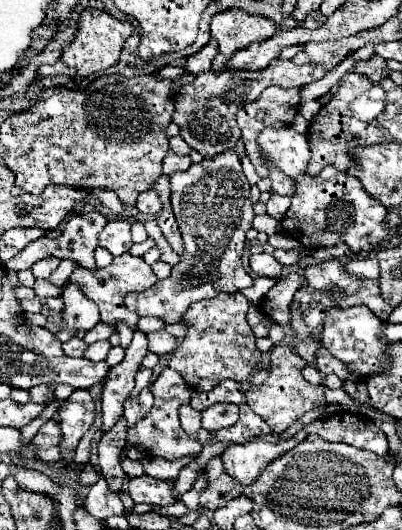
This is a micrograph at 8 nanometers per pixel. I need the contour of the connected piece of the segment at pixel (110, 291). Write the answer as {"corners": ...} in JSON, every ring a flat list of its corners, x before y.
{"corners":[[129,252,117,256,107,268,101,268,95,274,89,274,87,270,75,270,71,278,77,278,77,282,81,282,81,288,85,290,85,294,89,294,89,298,99,306,103,322,117,324,117,320,125,320,131,328,135,328,139,318,137,318,137,314,129,314,129,310,125,310,125,306,123,306,125,294,129,294,133,290,147,290,149,286,153,286,157,282,157,276,153,274,151,266,141,256,133,256]]}

